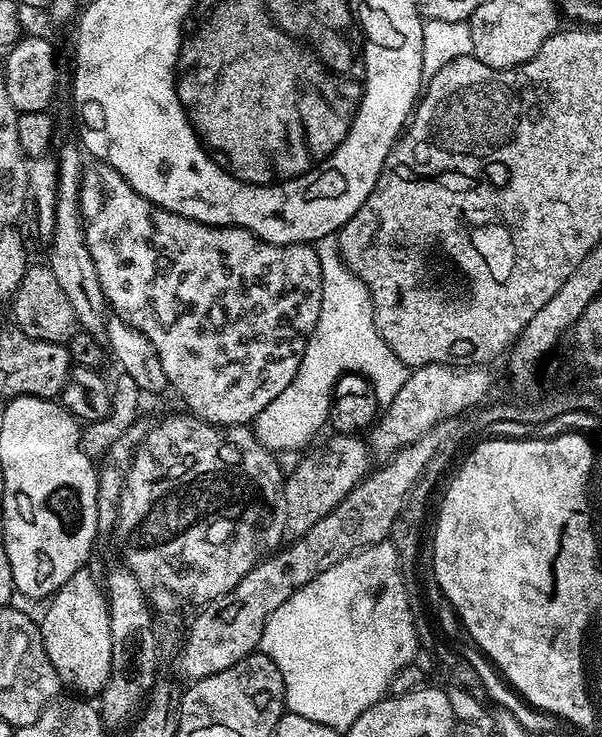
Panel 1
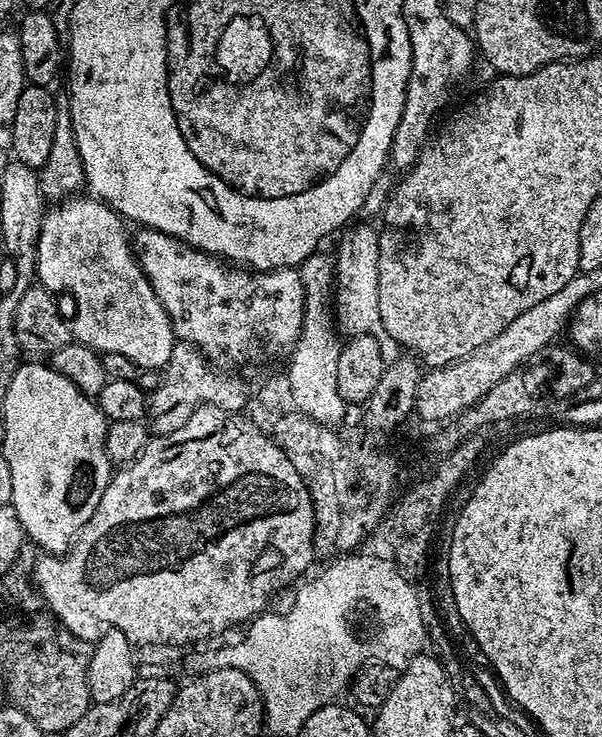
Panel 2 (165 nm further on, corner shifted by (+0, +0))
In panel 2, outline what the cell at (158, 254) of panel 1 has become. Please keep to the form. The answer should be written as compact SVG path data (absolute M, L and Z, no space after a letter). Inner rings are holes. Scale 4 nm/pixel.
M140 230L140 233L134 236L134 251L136 260L140 264L141 270L146 274L154 294L158 294L158 302L162 302L166 314L172 320L173 337L177 341L192 344L213 365L228 366L224 364L252 364L255 360L276 360L279 356L287 357L292 349L296 347L304 325L304 283L296 268L276 268L272 272L249 270L243 266L225 262L219 256L211 256L209 252L204 252L200 248L190 246L178 238L167 236L166 233L155 230Z

